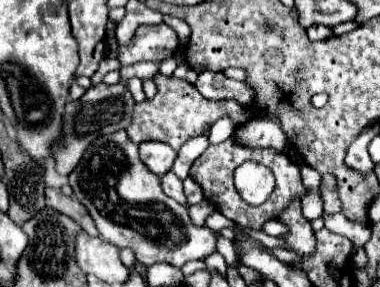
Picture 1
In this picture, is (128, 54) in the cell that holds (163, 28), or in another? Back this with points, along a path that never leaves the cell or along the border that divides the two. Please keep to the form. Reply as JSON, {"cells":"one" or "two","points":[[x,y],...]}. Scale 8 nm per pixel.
{"cells":"one","points":[[130,59]]}

